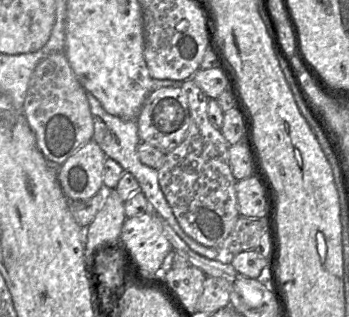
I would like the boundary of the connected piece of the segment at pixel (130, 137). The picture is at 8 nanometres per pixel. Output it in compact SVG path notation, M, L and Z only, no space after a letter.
M87 93L87 99L93 118L94 133L92 140L95 141L107 158L114 159L118 162L124 171L131 173L139 183L140 190L147 198L151 205L152 210L162 219L166 220L173 228L174 232L189 246L195 253L209 259L216 258L229 258L230 255L222 255L221 248L204 246L191 237L189 237L180 227L177 219L175 218L171 207L169 206L158 180L158 172L156 169L143 164L138 157L137 147L140 143L138 136L137 118L132 120L122 120L119 117L107 113L99 101L90 93Z

